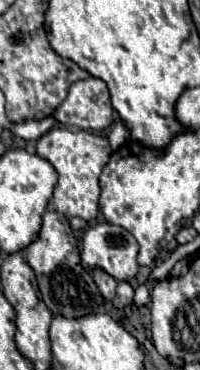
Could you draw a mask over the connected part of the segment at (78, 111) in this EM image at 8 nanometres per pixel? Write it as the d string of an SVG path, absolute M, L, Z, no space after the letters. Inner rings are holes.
M87 78L71 84L67 98L53 112L53 118L65 126L81 130L105 130L113 122L107 84L99 78Z

